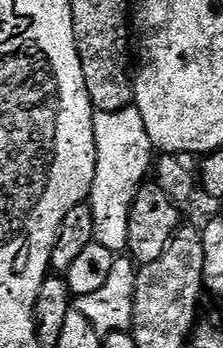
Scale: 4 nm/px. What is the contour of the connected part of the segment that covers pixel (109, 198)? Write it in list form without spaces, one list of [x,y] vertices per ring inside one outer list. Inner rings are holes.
[[[133,106],[116,112],[96,111],[91,117],[95,139],[95,177],[89,193],[89,207],[95,227],[94,243],[119,254],[129,238],[129,210],[135,194],[144,183],[143,175],[153,168],[153,145],[144,132],[144,123]]]

